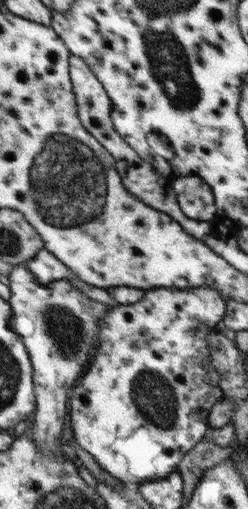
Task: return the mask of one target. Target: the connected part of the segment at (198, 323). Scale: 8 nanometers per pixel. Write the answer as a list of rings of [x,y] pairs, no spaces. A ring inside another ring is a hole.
[[[201,286],[186,289],[158,287],[157,289],[147,290],[142,295],[142,299],[134,304],[121,304],[106,309],[105,320],[101,321],[101,340],[98,341],[98,353],[94,355],[94,361],[90,362],[90,366],[86,369],[86,376],[78,383],[70,401],[70,428],[76,443],[86,452],[89,452],[102,469],[120,481],[140,486],[142,483],[157,481],[169,476],[170,472],[174,472],[174,468],[178,466],[178,462],[182,460],[182,456],[188,450],[192,450],[194,444],[200,442],[200,438],[208,430],[210,409],[224,397],[220,385],[218,385],[220,375],[218,375],[218,371],[212,363],[206,336],[218,326],[220,320],[224,320],[227,308],[228,301],[222,297],[220,291],[214,289],[214,287]]]

